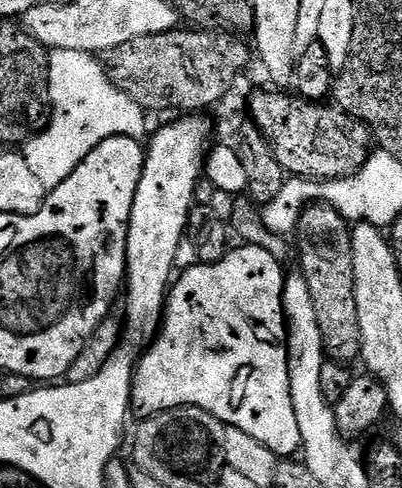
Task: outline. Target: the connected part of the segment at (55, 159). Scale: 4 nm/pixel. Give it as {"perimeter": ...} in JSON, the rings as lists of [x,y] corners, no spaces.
{"perimeter":[[[52,50],[47,59],[49,64],[49,92],[51,93],[51,123],[30,138],[22,147],[23,159],[29,164],[29,169],[40,178],[41,184],[45,184],[47,191],[57,188],[57,184],[64,182],[70,174],[105,140],[113,136],[125,136],[126,138],[146,139],[149,134],[147,130],[147,118],[142,106],[137,105],[132,98],[121,88],[115,86],[115,81],[107,72],[107,67],[96,55],[86,54],[80,50]]]}

